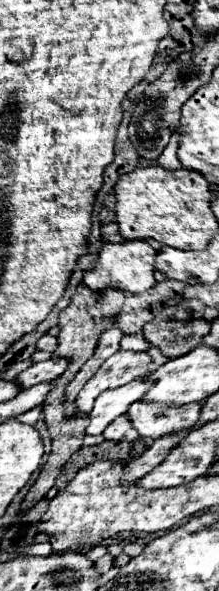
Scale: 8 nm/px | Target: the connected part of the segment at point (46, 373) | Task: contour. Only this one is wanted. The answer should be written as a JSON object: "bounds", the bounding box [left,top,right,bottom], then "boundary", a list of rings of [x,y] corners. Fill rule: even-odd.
{"bounds":[17,359,69,387],"boundary":[[[47,359],[47,361],[39,361],[39,363],[33,363],[29,369],[25,369],[17,381],[19,385],[23,387],[31,387],[31,385],[37,385],[37,383],[43,383],[43,381],[49,381],[49,379],[55,379],[57,375],[61,375],[65,369],[67,369],[69,361],[67,359]]]}

